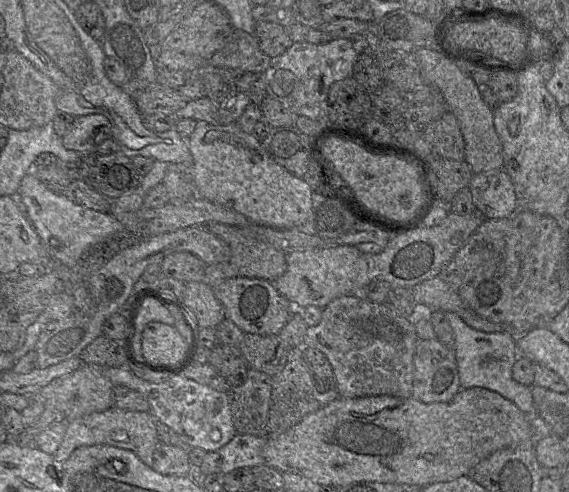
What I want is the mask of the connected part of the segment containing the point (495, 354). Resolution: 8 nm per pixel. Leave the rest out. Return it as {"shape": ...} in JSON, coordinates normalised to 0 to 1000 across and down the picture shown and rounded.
{"shape":[[[782,634],[798,677],[796,711],[810,791],[845,787],[877,799],[923,841],[940,841],[933,787],[900,768],[900,744],[910,728],[907,685],[898,673],[849,675],[822,663],[805,640]]]}

